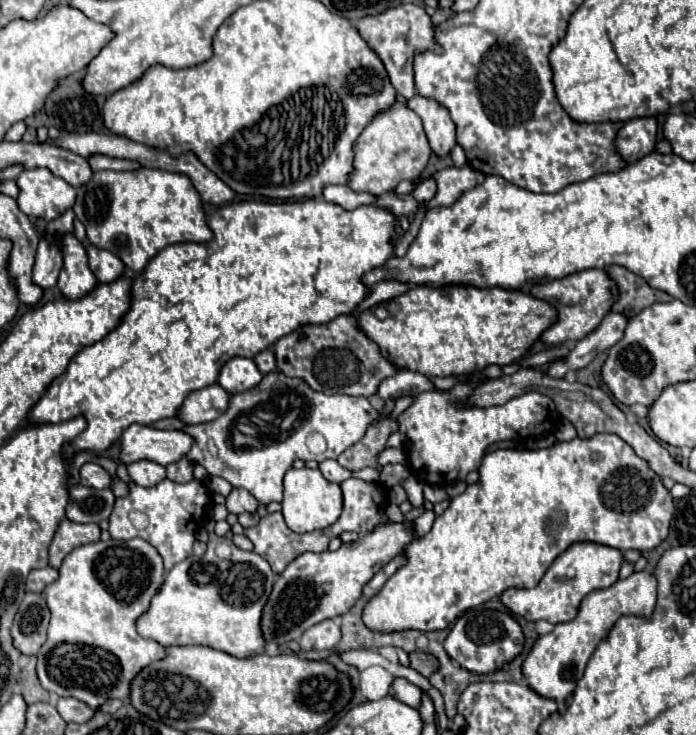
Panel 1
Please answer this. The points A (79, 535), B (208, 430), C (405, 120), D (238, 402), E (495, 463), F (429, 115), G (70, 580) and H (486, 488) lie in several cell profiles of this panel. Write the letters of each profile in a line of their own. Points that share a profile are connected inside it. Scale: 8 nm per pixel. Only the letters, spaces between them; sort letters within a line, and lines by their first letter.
A
B D
C
E H
F
G

